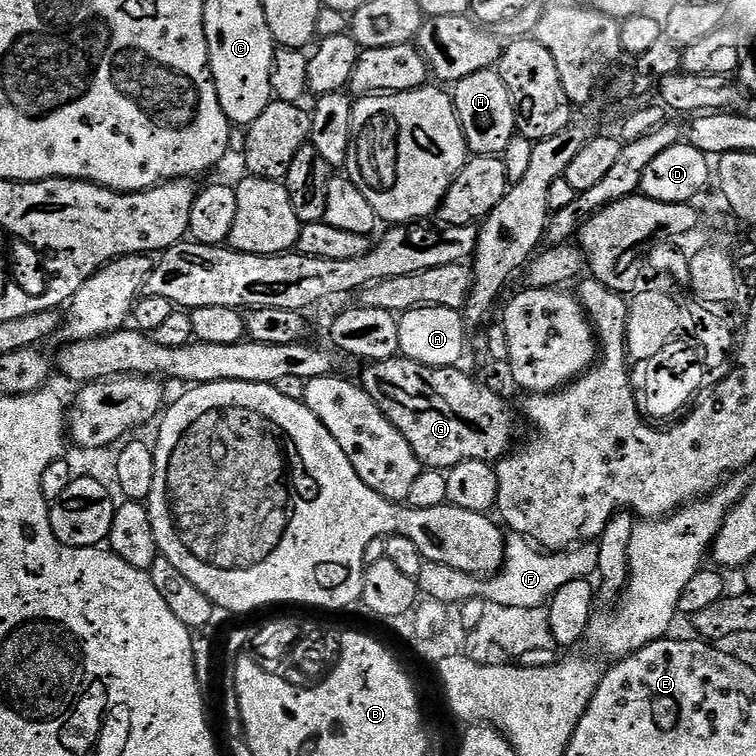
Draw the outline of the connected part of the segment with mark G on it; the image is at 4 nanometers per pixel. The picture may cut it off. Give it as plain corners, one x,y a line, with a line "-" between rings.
397,358
395,360
378,360
367,365
368,368
358,377
359,383
366,390
366,394
370,394
370,398
374,398
376,405
382,410
395,428
400,431
406,438
406,442
410,442
410,446
414,450
414,454
420,459
421,465
428,470
447,470
458,466
467,460
486,460
489,462
499,462
513,451
514,443
512,439
516,436
516,416
512,413
512,408
495,392
492,388
487,388
484,384
479,384
474,377
468,372
463,372
463,367
454,368
431,368
425,364
419,364
413,360
405,360

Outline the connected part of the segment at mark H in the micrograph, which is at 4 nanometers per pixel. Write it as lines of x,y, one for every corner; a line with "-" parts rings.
487,68
470,78
462,78
451,89
452,101
456,103
456,113
466,134
469,153
477,156
500,156
510,146
513,136
517,135
516,104
512,101
506,82
499,71

